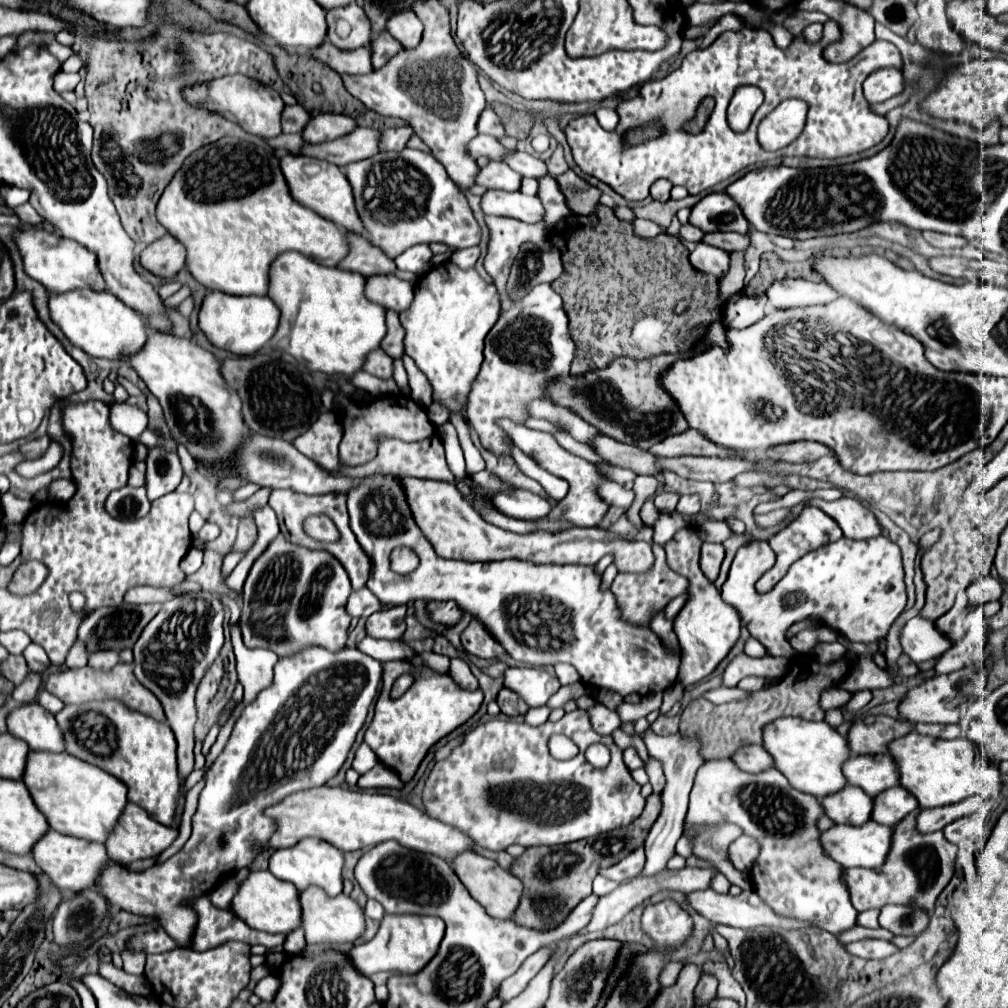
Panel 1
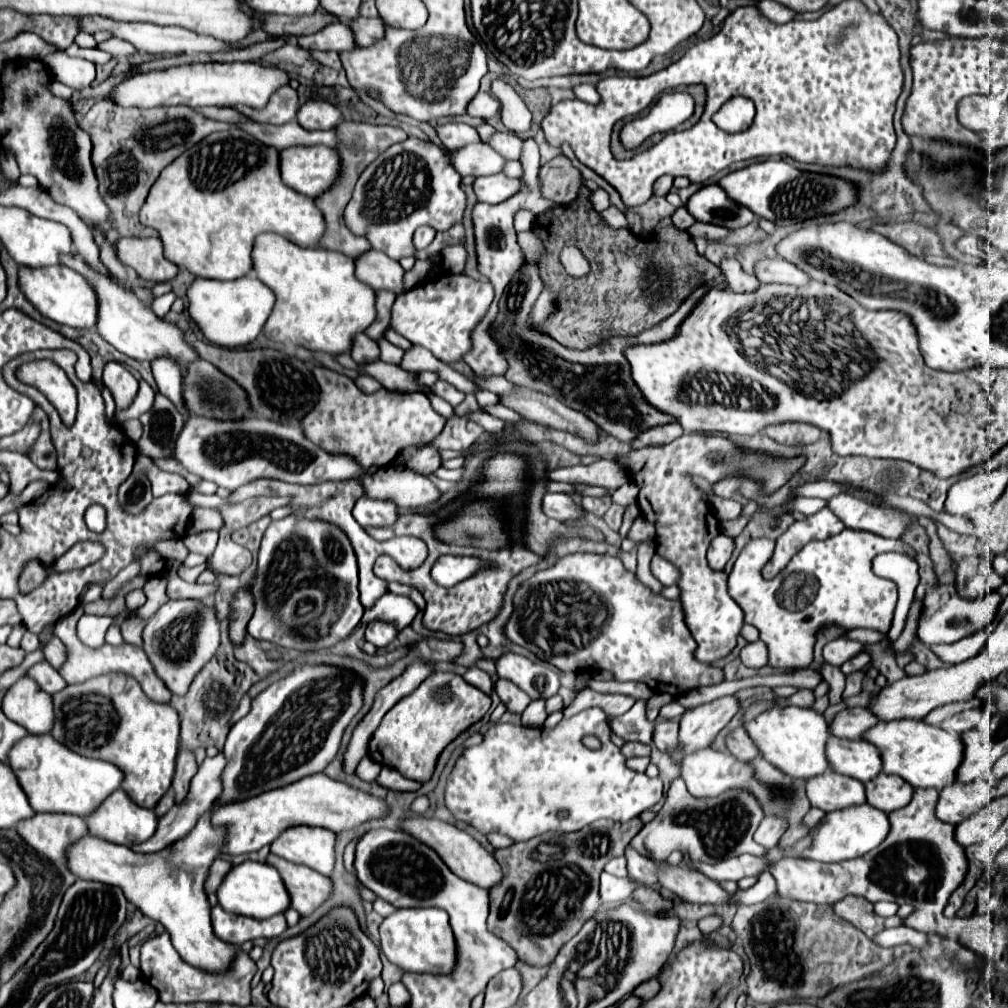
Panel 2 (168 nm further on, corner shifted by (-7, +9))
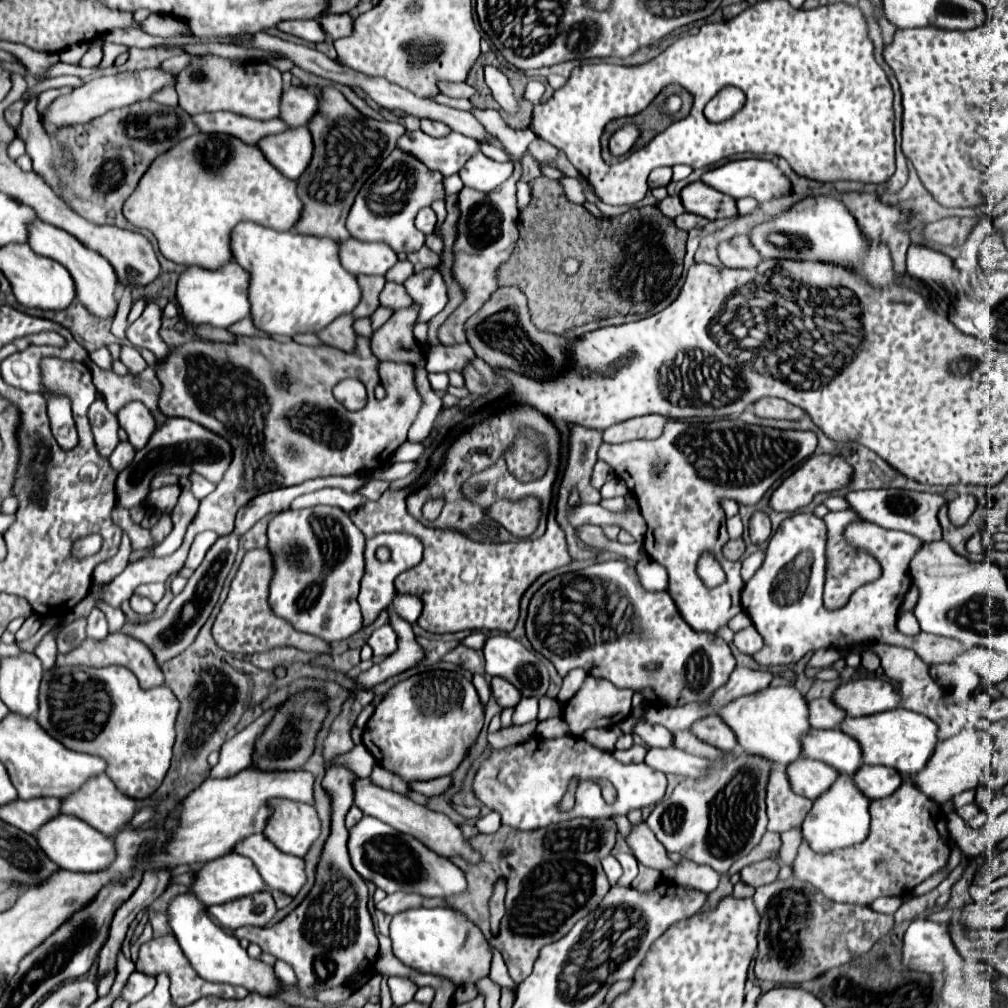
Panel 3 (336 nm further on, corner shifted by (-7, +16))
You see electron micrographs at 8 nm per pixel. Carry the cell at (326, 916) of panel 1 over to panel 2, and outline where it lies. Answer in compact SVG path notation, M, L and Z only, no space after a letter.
M269 855L267 863L275 865L285 881L285 887L291 895L291 907L299 911L299 915L311 915L321 903L325 903L333 891L333 883L329 877L311 871L305 865L293 865L277 855Z

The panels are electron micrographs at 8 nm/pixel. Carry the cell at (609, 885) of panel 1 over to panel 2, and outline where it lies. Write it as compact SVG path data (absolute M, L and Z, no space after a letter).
M615 857L605 865L605 871L615 875L615 877L627 877L627 869L625 869L625 857Z

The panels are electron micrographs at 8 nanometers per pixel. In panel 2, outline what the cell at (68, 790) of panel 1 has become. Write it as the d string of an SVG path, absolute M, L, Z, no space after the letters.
M49 733L27 735L15 743L9 753L9 765L15 769L15 775L37 813L69 813L85 819L123 783L123 771L119 767L109 761L83 757L69 747L63 747Z

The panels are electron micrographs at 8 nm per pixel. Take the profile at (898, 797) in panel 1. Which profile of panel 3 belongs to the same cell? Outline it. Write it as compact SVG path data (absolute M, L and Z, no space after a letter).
M861 766L859 772L855 772L855 784L869 800L891 796L901 786L901 782L903 778L899 772L895 772L895 768Z

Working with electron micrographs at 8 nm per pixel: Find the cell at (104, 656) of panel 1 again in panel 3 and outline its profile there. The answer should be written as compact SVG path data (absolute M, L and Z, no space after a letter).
M103 604L103 608L101 608L103 612L105 612L105 616L107 616L107 622L109 622L109 630L111 632L117 632L123 624L125 624L125 614L119 610L119 608L107 608L107 604Z

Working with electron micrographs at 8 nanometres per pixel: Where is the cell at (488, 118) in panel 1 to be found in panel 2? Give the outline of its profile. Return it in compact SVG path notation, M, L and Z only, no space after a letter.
M477 93L475 99L467 107L467 113L471 117L491 119L491 117L495 117L499 113L499 107L501 105L499 105L499 101L493 95L489 95L489 93Z

